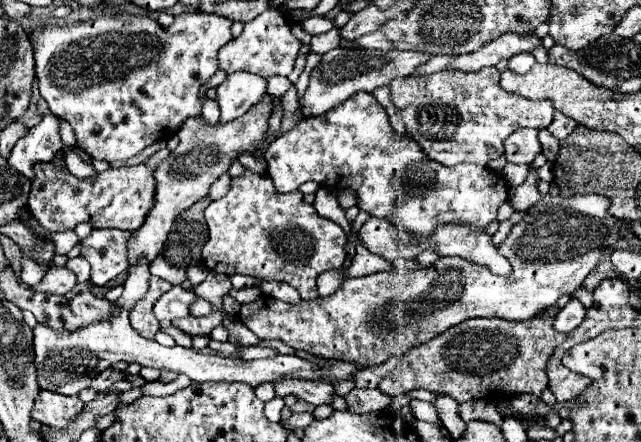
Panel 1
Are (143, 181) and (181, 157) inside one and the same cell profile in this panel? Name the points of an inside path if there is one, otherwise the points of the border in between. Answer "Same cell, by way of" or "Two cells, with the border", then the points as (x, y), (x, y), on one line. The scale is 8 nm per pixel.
Two cells, with the border (131, 233), (135, 232), (144, 223), (149, 209), (152, 209), (153, 193), (156, 187), (154, 170), (162, 160), (169, 157), (171, 152)

